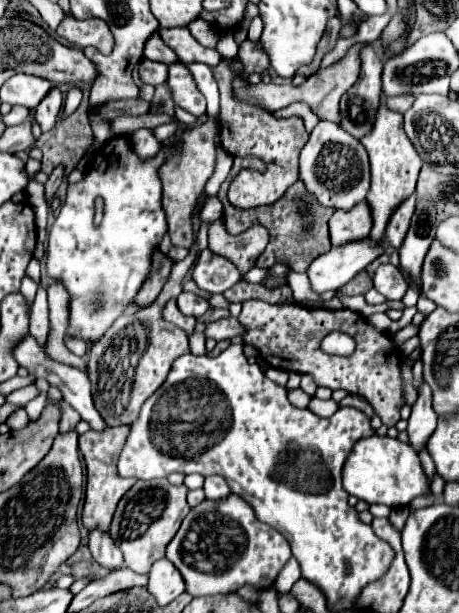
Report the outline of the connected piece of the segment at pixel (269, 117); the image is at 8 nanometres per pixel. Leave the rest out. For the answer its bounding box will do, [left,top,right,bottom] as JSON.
[211,42,309,206]

